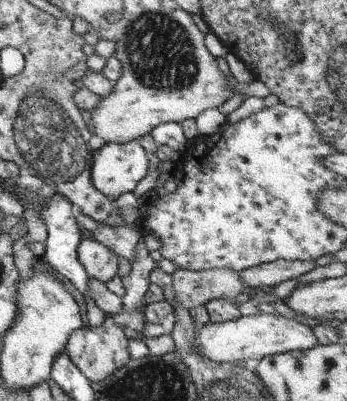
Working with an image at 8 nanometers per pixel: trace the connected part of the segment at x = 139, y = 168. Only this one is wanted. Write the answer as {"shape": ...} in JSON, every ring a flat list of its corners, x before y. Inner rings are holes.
{"shape":[[131,140,127,143,119,144,109,142,100,149,93,152,89,169,90,181,93,187,101,195,116,200,125,193,132,193,139,179,145,177,147,173,147,157,145,156,144,146,138,140]]}

